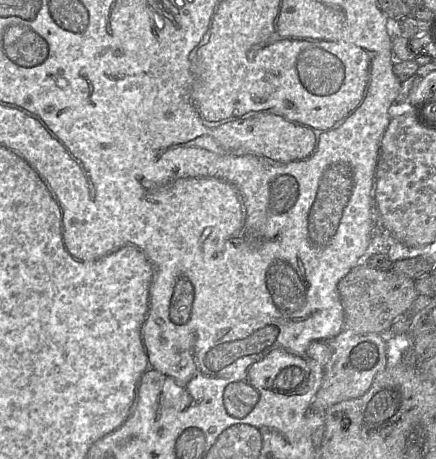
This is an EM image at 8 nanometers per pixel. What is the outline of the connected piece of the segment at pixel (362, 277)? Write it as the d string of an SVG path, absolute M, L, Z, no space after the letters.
M364 263L356 265L338 283L338 293L344 310L344 329L357 334L390 333L392 323L411 308L418 295L414 281L391 270L373 269Z

